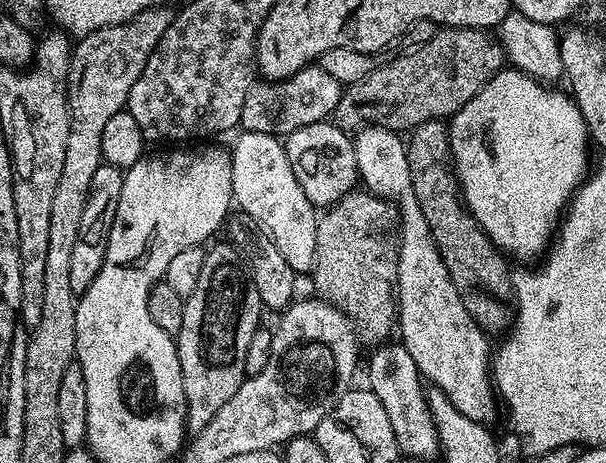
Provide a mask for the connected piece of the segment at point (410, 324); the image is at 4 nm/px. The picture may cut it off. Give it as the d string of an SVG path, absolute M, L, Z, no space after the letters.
M361 127L354 132L355 160L359 170L362 186L371 194L390 203L394 203L399 211L399 256L397 257L397 335L405 349L409 349L409 357L417 365L420 375L433 384L465 417L487 425L495 415L497 392L493 382L493 347L487 344L488 332L469 317L469 309L465 309L465 301L461 301L461 293L457 293L453 281L449 277L449 269L445 269L445 261L441 261L441 253L433 241L433 233L425 221L425 213L421 213L421 204L417 201L417 193L413 193L413 181L409 173L409 157L404 136L398 131L390 131L384 127Z

